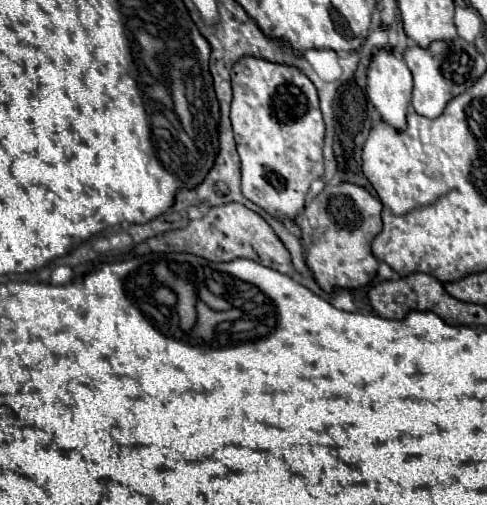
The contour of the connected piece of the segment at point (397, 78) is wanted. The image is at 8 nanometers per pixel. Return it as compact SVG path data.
M378 51L368 65L368 99L376 107L380 119L396 131L406 129L406 113L412 97L412 73L402 59L396 59L388 51Z

